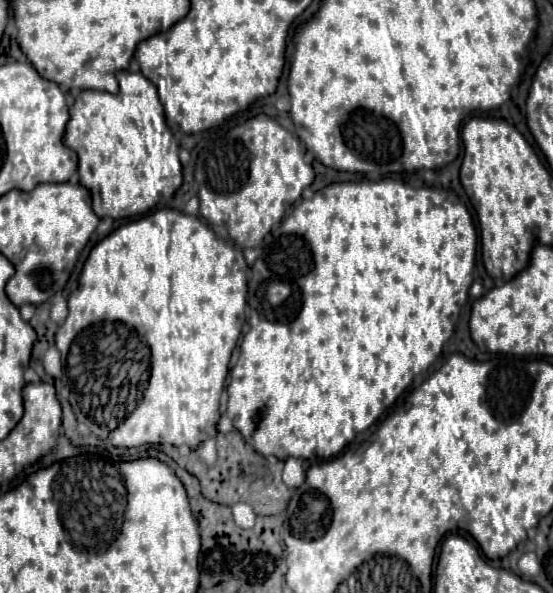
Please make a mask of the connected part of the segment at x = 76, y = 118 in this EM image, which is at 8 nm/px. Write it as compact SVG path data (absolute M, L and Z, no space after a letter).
M117 71L115 77L119 81L117 95L97 89L85 89L79 93L75 103L69 107L69 121L65 127L63 143L69 149L73 149L79 157L79 183L91 193L95 215L125 219L125 217L143 215L151 211L161 199L173 197L173 193L179 189L183 181L183 175L177 157L179 145L165 123L163 107L155 85L147 81L139 71L137 73Z

